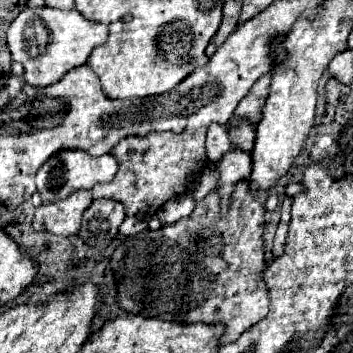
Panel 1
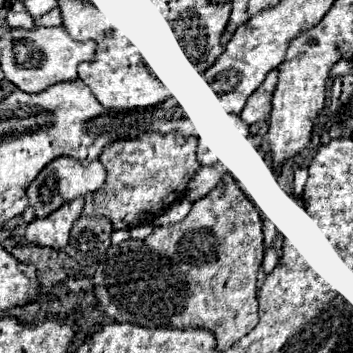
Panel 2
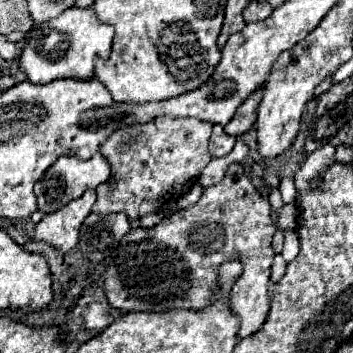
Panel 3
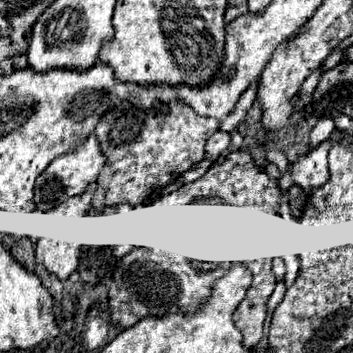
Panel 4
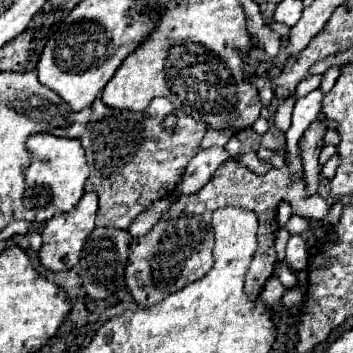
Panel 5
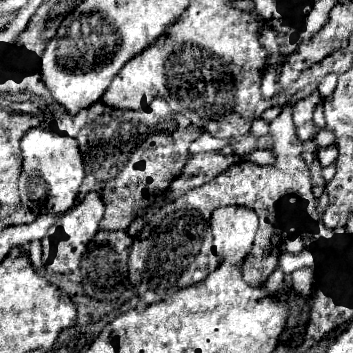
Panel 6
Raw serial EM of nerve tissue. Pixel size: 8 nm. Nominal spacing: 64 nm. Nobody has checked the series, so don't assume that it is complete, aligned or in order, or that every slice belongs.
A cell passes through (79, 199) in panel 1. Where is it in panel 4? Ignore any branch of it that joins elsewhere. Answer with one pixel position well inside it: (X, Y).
(62, 251)

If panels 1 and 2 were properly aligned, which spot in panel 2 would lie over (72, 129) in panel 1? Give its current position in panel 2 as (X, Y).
(67, 133)

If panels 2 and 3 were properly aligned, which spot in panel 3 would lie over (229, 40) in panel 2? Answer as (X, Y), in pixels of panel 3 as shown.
(220, 47)

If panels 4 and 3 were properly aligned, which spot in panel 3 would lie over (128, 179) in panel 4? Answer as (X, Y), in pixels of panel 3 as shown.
(128, 194)

